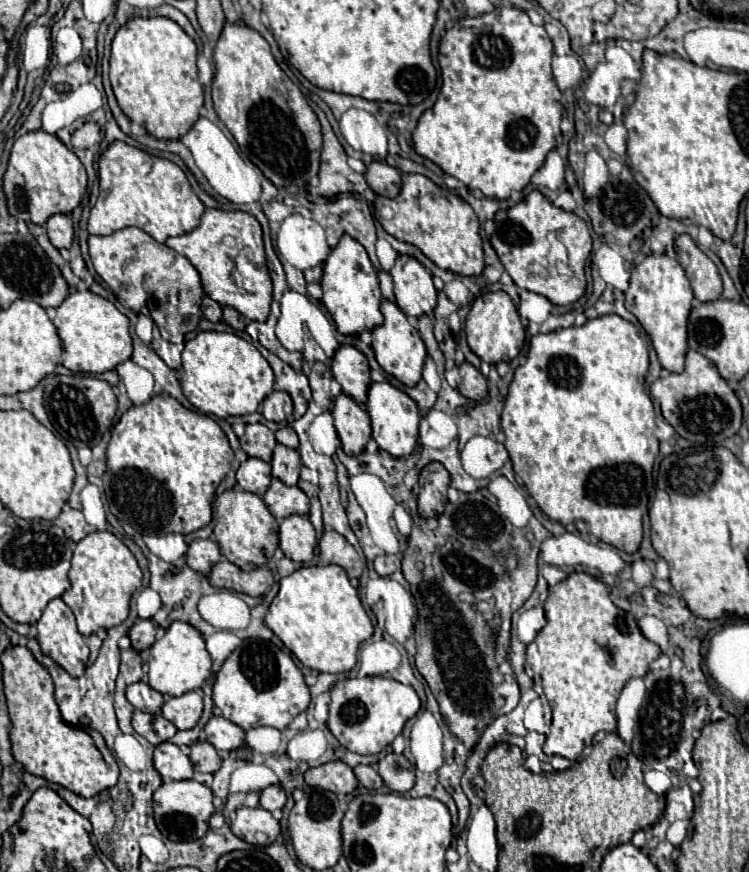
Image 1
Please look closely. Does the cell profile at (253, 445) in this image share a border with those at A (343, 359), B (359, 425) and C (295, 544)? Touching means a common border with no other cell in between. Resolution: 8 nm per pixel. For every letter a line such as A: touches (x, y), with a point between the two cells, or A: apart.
A: apart
B: apart
C: apart

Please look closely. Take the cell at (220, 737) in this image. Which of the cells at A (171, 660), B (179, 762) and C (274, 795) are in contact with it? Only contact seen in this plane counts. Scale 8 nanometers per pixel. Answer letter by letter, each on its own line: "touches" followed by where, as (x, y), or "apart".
A: apart
B: apart
C: apart

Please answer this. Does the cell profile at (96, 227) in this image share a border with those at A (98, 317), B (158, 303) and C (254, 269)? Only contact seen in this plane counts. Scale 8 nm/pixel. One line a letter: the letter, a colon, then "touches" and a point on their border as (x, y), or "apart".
A: apart
B: touches (130, 226)
C: touches (189, 230)

